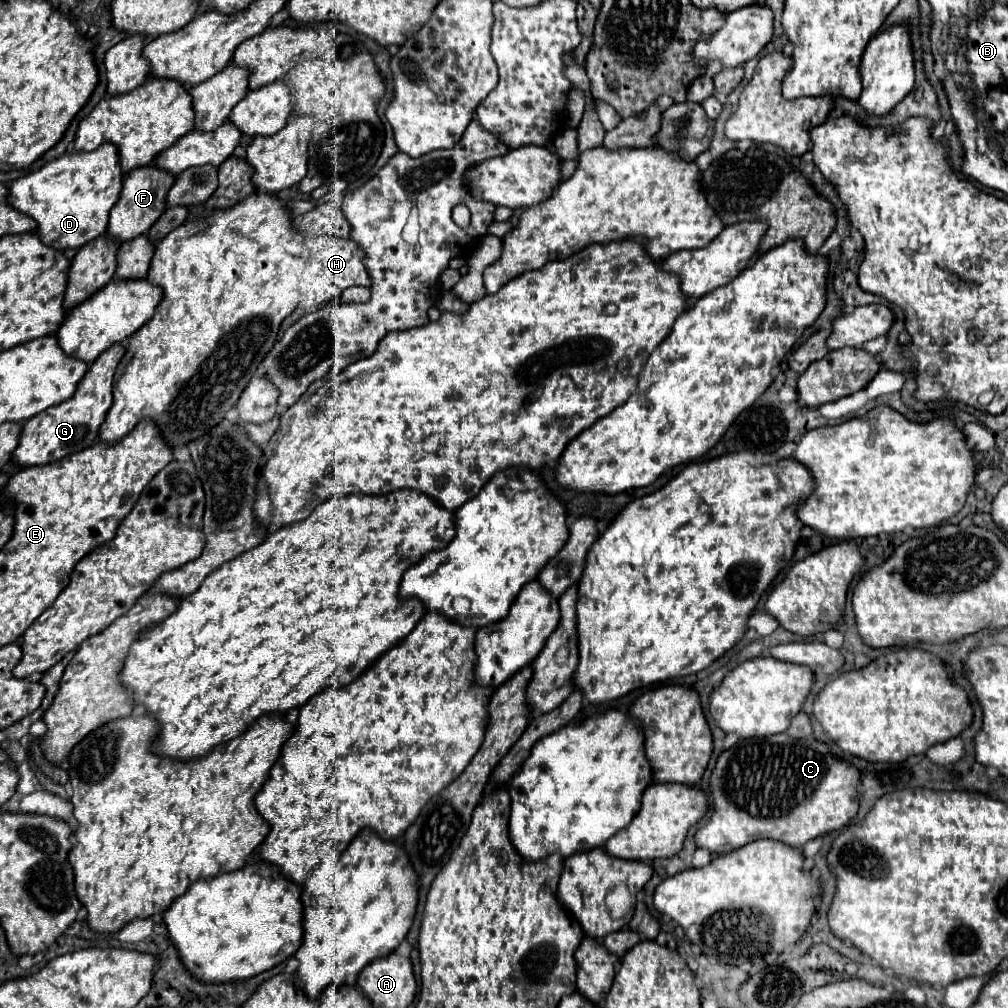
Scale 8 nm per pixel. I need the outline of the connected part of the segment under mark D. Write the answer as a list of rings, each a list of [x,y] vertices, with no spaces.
[[[101,144],[93,152],[65,152],[65,156],[45,164],[11,182],[7,202],[21,214],[37,222],[37,236],[55,250],[81,248],[101,236],[107,228],[109,210],[119,198],[123,174],[117,162],[117,148]]]

